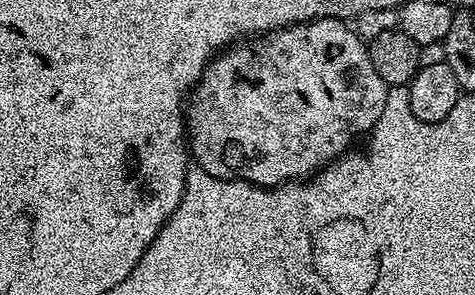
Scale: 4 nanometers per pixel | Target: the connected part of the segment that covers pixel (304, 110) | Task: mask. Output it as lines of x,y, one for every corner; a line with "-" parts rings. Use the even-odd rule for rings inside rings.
309,19
306,23
294,23
290,27
265,32
257,36
256,41
242,41
215,54
203,69
201,79
194,84
184,111
184,127
188,132
193,162
201,167
204,173
212,173
212,177
243,179
246,183
253,183
255,187
279,187
281,183
313,176
351,150
353,143
350,142
353,139
361,140
369,136
376,121
380,121
380,113
384,113
387,90
388,84
380,77
380,73
376,73
372,65
367,44
349,22
341,19

